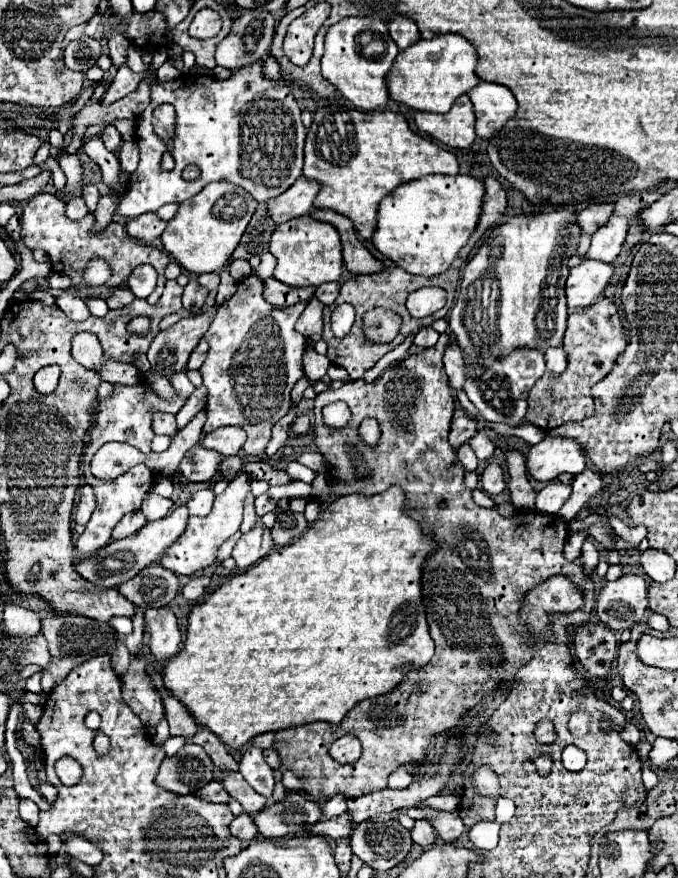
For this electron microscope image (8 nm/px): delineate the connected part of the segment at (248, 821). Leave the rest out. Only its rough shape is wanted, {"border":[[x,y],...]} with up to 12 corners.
{"border":[[234,817],[230,829],[242,845],[258,839],[252,817]]}

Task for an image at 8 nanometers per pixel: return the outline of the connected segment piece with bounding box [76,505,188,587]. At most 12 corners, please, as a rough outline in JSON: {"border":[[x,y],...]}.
{"border":[[188,509],[110,541],[76,571],[118,587],[156,563],[186,529]]}

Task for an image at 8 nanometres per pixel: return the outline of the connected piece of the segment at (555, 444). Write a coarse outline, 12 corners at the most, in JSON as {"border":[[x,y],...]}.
{"border":[[546,437],[528,451],[528,473],[552,481],[578,475],[588,453],[570,437]]}

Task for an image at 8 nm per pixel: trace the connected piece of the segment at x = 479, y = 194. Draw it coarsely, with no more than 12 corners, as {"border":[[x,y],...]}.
{"border":[[424,175],[378,207],[372,243],[440,275],[480,221],[484,183]]}

